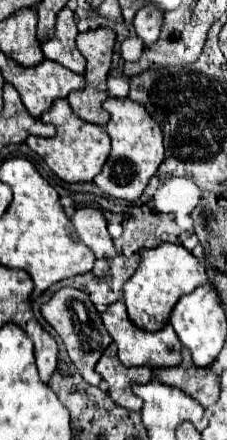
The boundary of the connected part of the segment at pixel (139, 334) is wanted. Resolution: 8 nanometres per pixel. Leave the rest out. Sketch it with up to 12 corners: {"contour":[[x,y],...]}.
{"contour":[[112,303],[102,323],[126,367],[182,363],[180,341],[168,325],[142,331]]}

